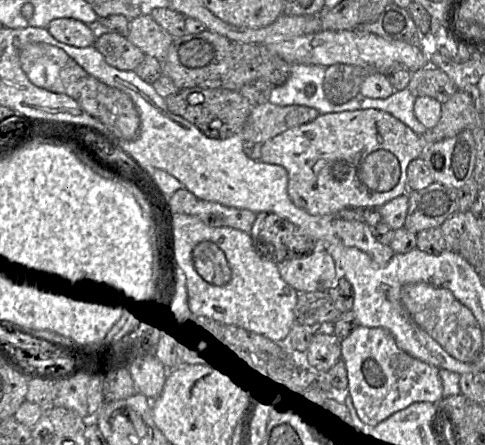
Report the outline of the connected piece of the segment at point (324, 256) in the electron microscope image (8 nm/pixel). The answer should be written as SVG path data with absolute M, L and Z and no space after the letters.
M322 247L306 257L280 263L279 271L298 293L328 292L339 277L333 257Z

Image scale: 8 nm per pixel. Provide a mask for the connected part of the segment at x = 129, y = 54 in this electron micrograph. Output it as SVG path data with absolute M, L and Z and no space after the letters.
M107 32L96 38L93 46L110 66L122 71L135 70L145 56L127 37L116 32Z

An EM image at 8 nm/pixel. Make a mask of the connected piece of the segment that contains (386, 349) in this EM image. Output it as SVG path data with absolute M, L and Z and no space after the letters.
M359 325L341 340L341 349L341 359L347 370L348 393L370 425L415 402L438 403L443 398L439 368L403 351L385 328Z

